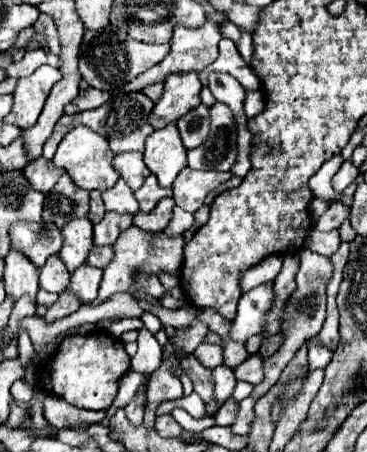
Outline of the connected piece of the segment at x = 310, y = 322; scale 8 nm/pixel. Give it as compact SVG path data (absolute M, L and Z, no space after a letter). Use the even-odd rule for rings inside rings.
M302 250L300 252L300 270L296 274L296 290L288 298L286 308L284 308L284 318L282 318L280 334L284 336L284 342L282 342L282 346L278 348L276 354L264 358L264 380L258 386L254 386L254 392L252 392L250 398L240 402L238 412L236 412L236 422L230 426L234 434L250 432L250 424L254 420L254 404L256 404L256 400L260 396L264 396L276 384L276 380L280 378L282 370L292 360L296 350L304 344L304 340L310 338L310 336L316 336L320 332L320 328L324 324L324 318L326 318L326 282L328 282L330 276L332 276L332 264L330 264L328 258L324 258L324 256L316 254L316 252L310 252L310 250Z

